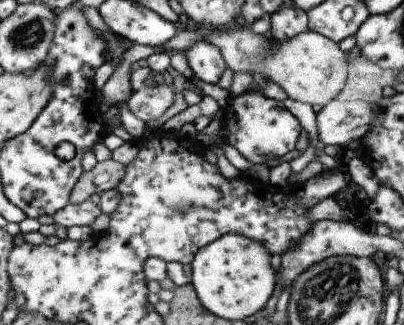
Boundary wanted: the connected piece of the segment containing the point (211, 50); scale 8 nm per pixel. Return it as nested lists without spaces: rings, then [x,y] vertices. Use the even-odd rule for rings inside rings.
[[[201,41],[185,53],[191,61],[196,77],[213,85],[217,85],[223,79],[225,71],[230,67],[223,51],[209,41]]]

